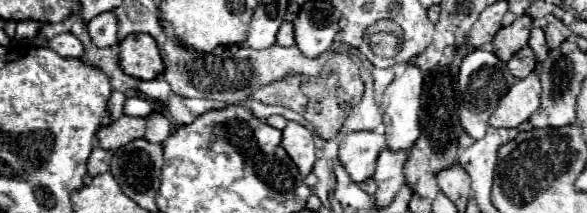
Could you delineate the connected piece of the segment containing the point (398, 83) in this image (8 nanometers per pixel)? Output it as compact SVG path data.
M406 64L402 78L392 80L392 84L386 88L386 92L382 96L380 108L382 108L382 116L384 116L384 124L386 124L386 142L390 148L410 150L412 144L416 142L416 138L420 136L418 114L420 114L422 82L424 82L424 72L414 64Z

